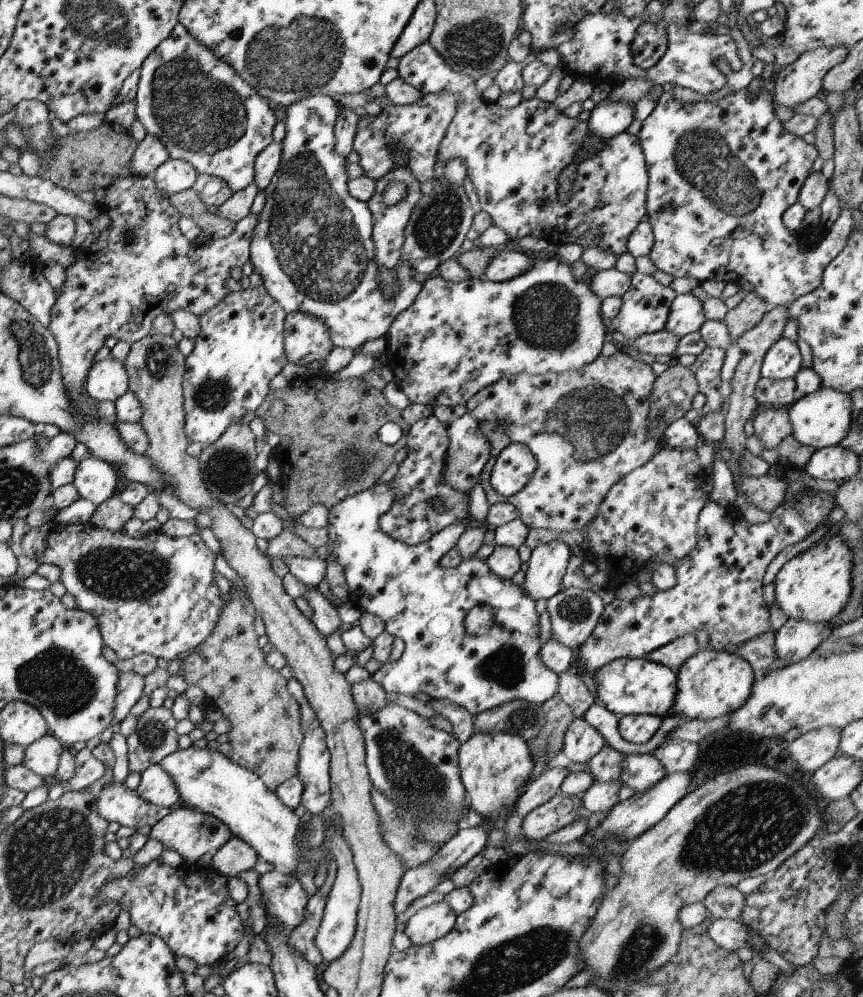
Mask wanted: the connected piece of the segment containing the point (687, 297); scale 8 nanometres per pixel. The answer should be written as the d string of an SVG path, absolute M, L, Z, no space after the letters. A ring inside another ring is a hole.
M691 292L676 294L662 329L679 337L698 332L705 319L701 303Z

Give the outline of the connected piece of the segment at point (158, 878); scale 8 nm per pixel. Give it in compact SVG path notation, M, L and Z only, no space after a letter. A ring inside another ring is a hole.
M161 858L151 860L142 869L134 865L129 874L107 882L99 890L99 898L107 902L115 901L121 911L129 914L129 924L139 928L143 934L158 936L167 944L171 952L179 956L187 956L193 960L196 966L209 966L220 960L226 960L231 956L231 952L239 944L243 936L244 924L241 922L235 903L229 896L227 879L216 873L211 868L181 864L171 868Z

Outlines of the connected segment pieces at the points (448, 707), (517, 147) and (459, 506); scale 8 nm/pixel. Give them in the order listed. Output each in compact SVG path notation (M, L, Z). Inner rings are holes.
M430 699L427 704L433 708L436 715L443 716L451 724L451 733L459 741L459 744L469 740L473 733L474 718L471 718L472 714L469 714L466 708L448 700Z
M428 41L415 46L402 56L396 71L397 77L413 86L420 94L447 92L457 96L457 112L446 126L435 158L444 163L444 166L455 158L463 160L466 176L477 194L480 210L485 211L492 224L501 228L508 238L518 241L530 236L557 246L569 243L577 244L581 248L601 248L603 252L613 254L616 259L626 252L625 242L644 218L646 211L648 176L636 136L628 134L625 130L609 140L601 140L603 146L596 154L591 153L577 163L571 198L565 204L561 204L557 200L557 178L561 170L573 162L583 140L591 136L585 121L566 117L551 102L545 103L535 96L528 100L521 99L511 108L503 108L496 101L488 102L479 94L479 90L476 90L475 81L467 74L453 72Z
M433 415L417 420L407 432L405 458L398 464L397 473L388 482L391 488L392 502L389 510L379 516L377 524L383 534L406 545L418 545L429 540L443 528L455 522L471 523L468 516L468 495L449 488L443 482L443 466L447 456L447 425L439 422ZM431 502L441 504L441 510L435 510Z

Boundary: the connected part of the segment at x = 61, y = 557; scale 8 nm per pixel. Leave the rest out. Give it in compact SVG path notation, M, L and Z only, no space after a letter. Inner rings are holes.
M87 522L85 524L77 523L67 526L54 526L50 530L49 536L47 536L47 544L45 545L45 550L43 550L43 556L41 556L39 564L53 564L53 566L57 566L61 570L59 581L63 584L65 590L73 596L76 608L83 612L88 612L91 616L95 617L102 644L107 646L107 648L111 648L117 659L130 659L132 656L137 656L138 654L150 654L155 658L163 658L163 660L167 660L169 663L170 660L175 660L182 652L193 649L199 643L203 642L211 630L213 630L213 626L215 626L218 616L222 611L224 602L220 598L219 589L217 589L214 581L214 560L215 556L205 548L205 542L196 533L189 536L175 537L168 531L161 534L157 530L139 538L129 538L129 536L125 536L121 531L98 529Z

